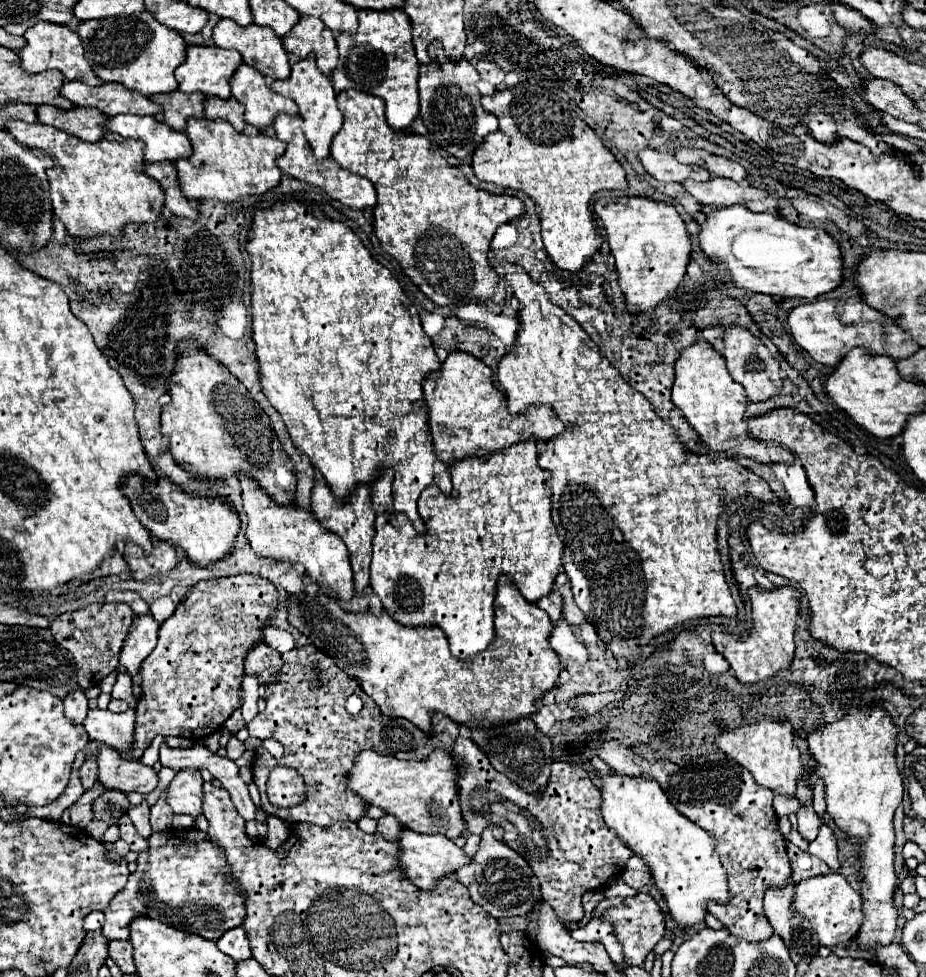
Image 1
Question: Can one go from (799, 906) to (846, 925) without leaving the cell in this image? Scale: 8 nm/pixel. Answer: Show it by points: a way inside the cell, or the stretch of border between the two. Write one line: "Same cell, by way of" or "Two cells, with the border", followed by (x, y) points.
Same cell, by way of (813, 912), (834, 908)

